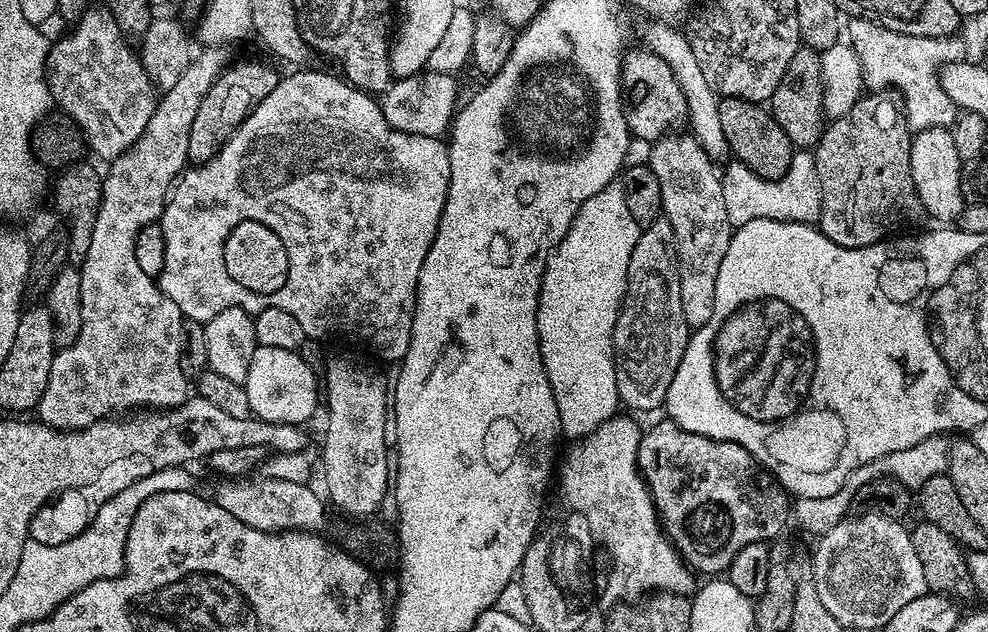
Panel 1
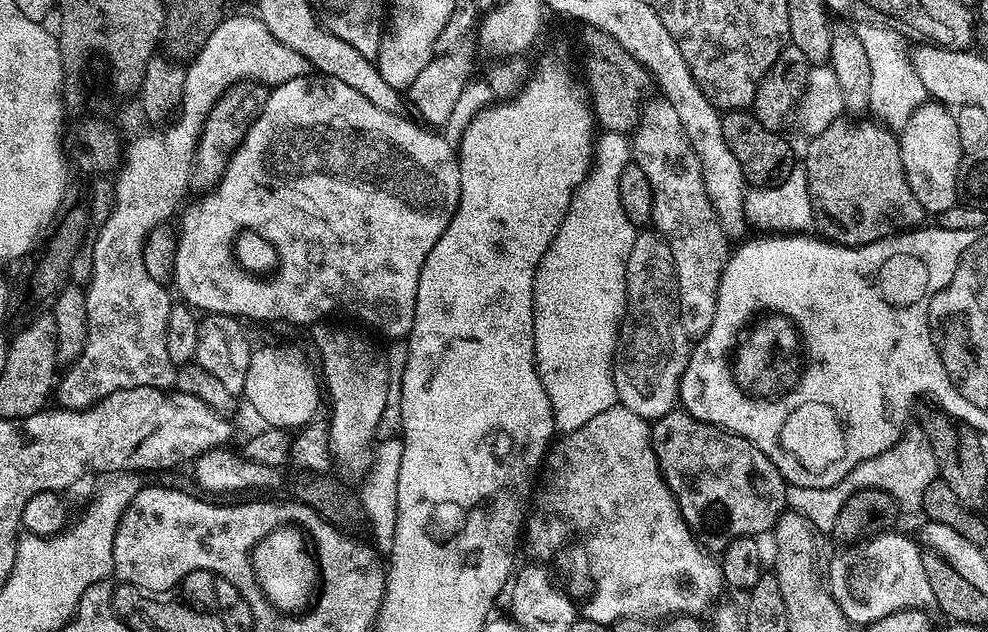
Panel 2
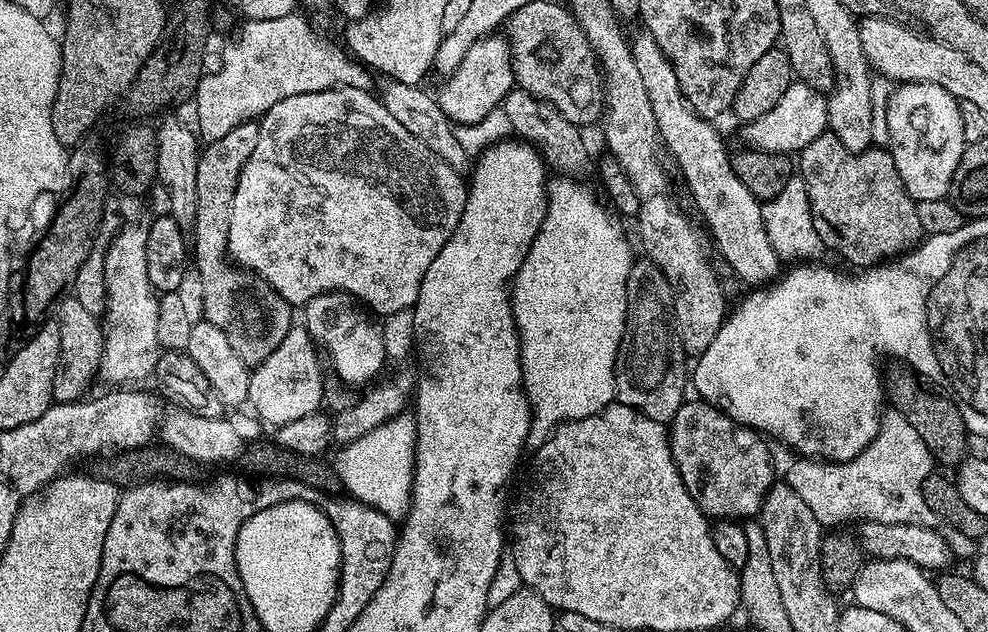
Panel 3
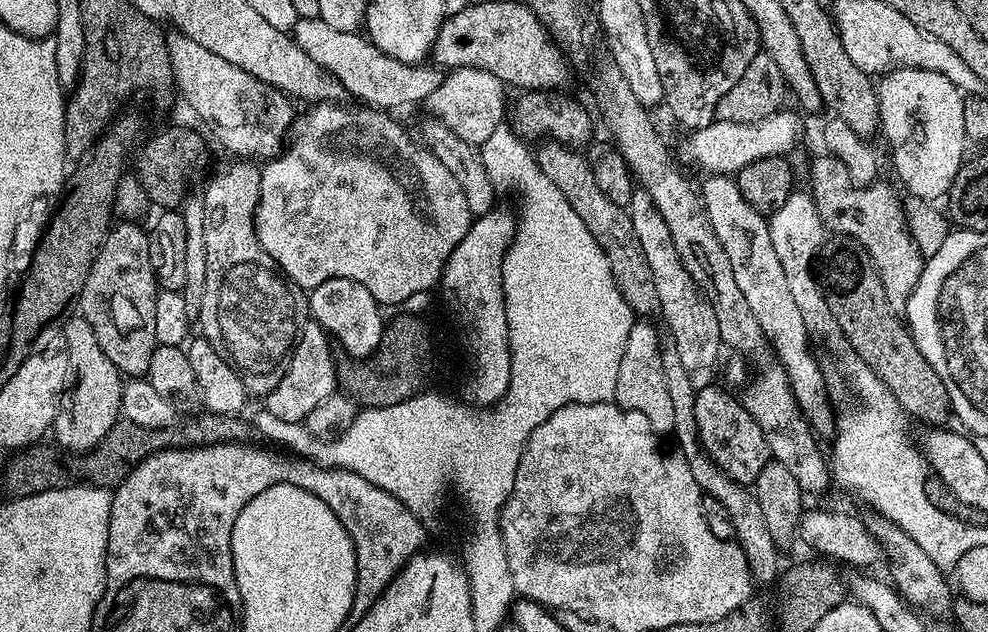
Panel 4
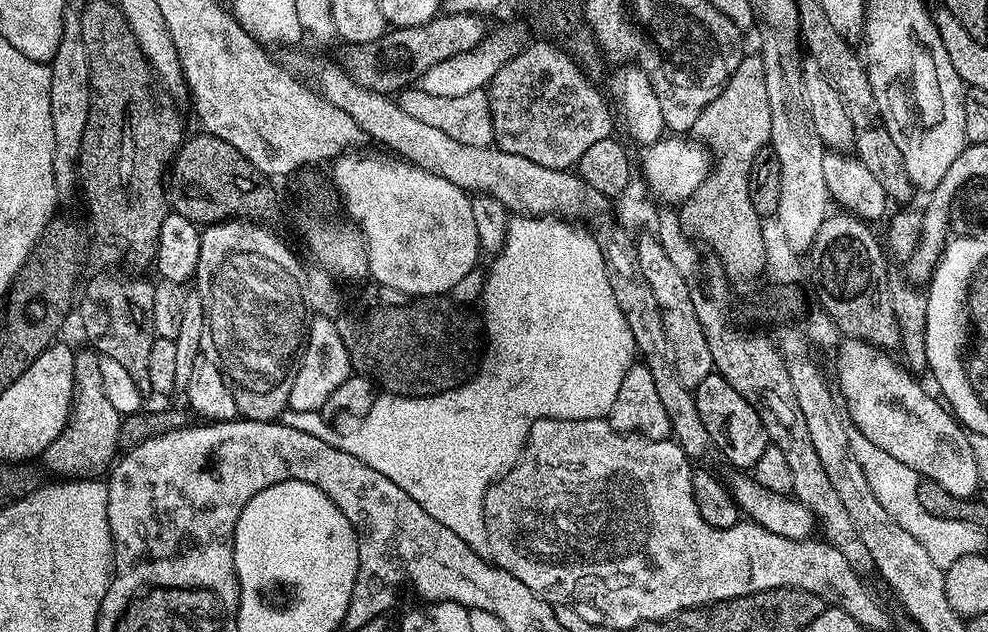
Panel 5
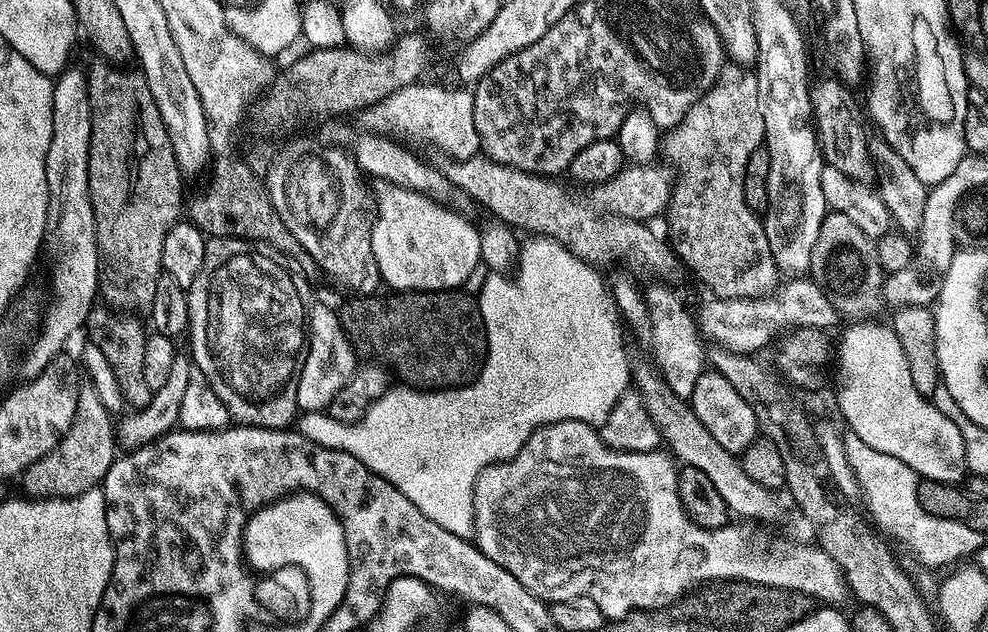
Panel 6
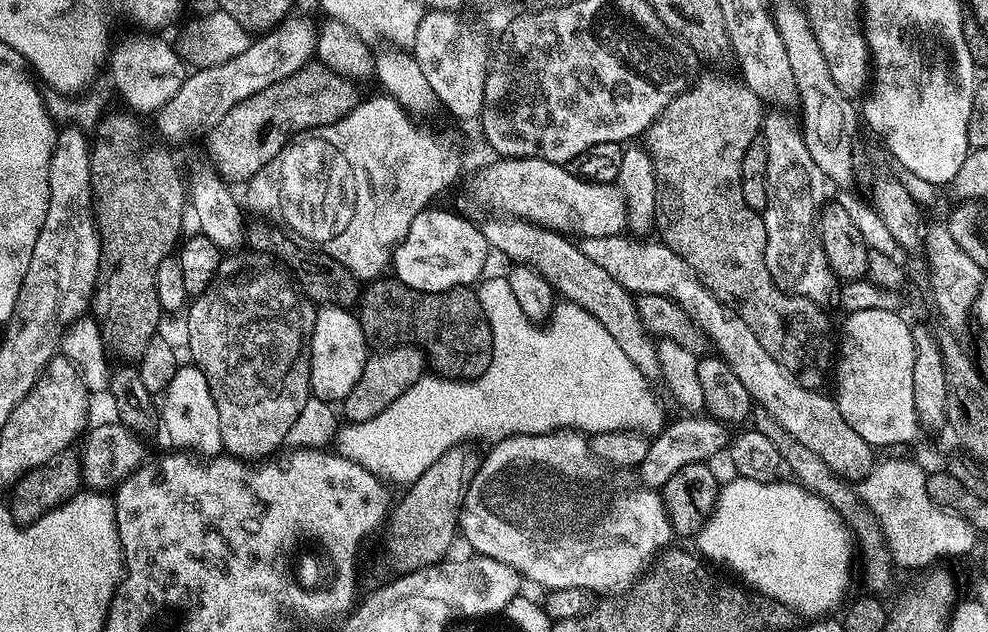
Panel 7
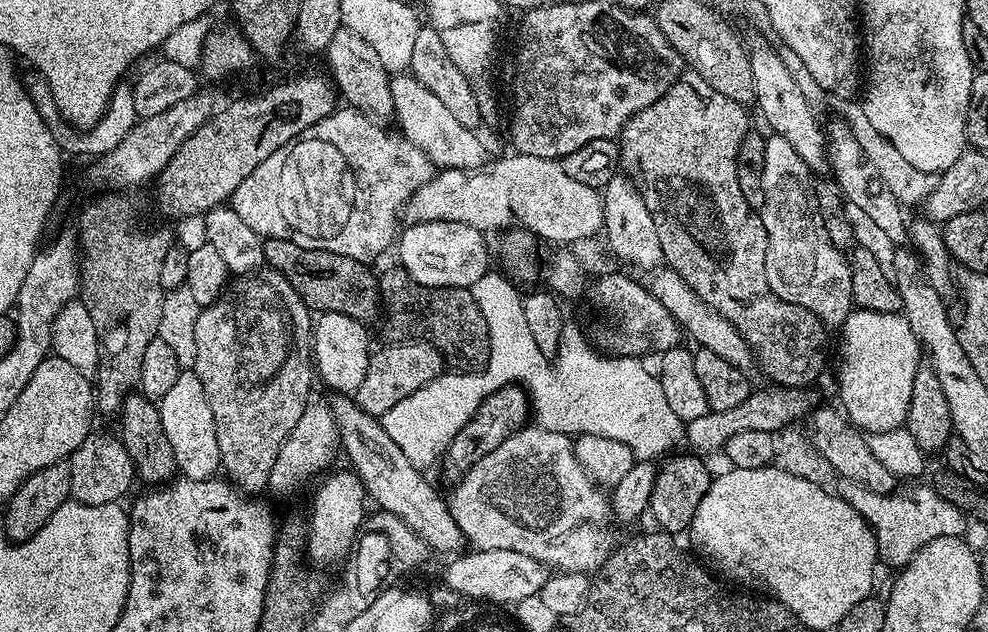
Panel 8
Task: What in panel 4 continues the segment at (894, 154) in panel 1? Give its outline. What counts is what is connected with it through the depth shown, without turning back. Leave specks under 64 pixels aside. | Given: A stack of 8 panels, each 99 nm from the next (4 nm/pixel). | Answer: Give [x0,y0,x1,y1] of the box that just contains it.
[808,154,925,313]

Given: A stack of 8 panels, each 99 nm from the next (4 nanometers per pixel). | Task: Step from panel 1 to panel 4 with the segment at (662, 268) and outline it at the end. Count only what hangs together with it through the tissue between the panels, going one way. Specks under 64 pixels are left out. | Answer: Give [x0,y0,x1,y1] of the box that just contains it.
[614,318,674,434]

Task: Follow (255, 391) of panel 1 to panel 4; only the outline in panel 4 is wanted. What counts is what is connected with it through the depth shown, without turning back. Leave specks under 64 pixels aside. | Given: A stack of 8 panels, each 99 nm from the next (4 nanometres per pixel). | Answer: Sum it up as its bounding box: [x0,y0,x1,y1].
[266,318,337,423]

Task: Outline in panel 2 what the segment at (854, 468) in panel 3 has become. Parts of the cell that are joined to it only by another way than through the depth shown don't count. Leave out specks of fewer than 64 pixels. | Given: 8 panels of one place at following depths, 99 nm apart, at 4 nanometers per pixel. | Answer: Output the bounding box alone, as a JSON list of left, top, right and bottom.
[787,426,937,534]

